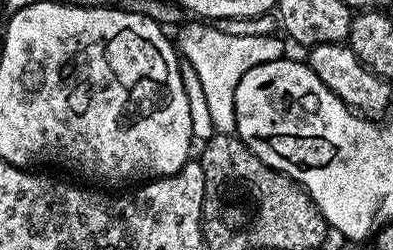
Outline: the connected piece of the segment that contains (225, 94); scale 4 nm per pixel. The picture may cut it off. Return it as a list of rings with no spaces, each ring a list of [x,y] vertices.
[[[191,19],[185,25],[177,26],[176,33],[178,33],[178,41],[176,37],[177,52],[184,58],[185,64],[190,65],[196,71],[196,76],[200,79],[200,86],[204,89],[204,98],[208,103],[209,114],[214,124],[214,132],[233,134],[236,130],[236,111],[234,110],[236,83],[240,83],[240,79],[244,79],[244,71],[252,71],[252,67],[260,67],[260,63],[283,60],[287,56],[287,42],[274,33],[264,35],[224,35],[223,32],[216,31],[210,23],[203,23],[198,19]]]

